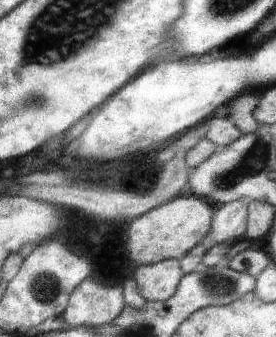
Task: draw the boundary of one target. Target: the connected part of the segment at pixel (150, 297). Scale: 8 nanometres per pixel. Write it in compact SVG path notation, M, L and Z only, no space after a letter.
M167 259L163 262L152 265L138 265L136 272L134 272L133 280L136 284L138 293L144 301L161 301L166 302L175 296L176 286L182 282L181 266L178 266L177 259Z

